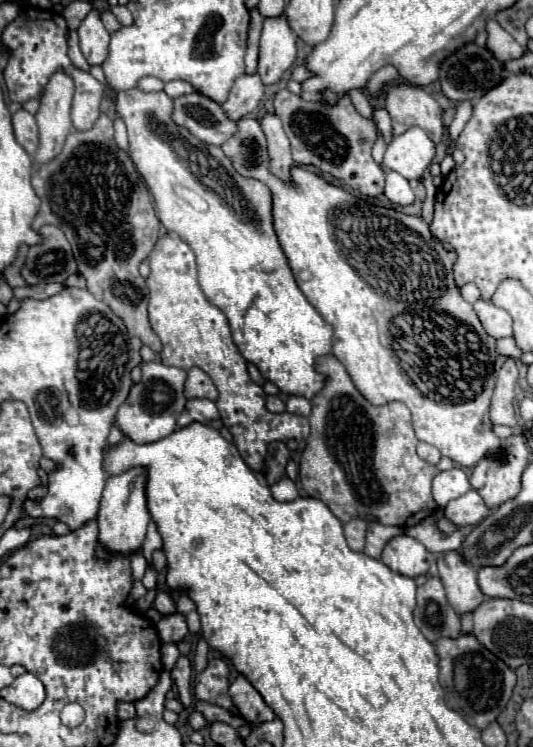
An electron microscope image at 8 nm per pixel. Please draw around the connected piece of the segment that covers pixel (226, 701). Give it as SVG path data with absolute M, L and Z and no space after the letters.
M221 658L209 660L207 668L201 674L197 674L197 678L195 678L195 696L199 700L219 704L219 706L231 710L233 714L237 714L237 710L227 694L227 688L229 688L229 668L227 668L225 660L221 660Z

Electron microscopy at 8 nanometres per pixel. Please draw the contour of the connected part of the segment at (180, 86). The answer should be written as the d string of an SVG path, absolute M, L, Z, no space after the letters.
M173 80L173 82L167 82L165 84L165 92L171 96L171 98L179 98L179 96L185 96L185 94L191 94L195 88L189 84L189 82L183 82L183 80Z

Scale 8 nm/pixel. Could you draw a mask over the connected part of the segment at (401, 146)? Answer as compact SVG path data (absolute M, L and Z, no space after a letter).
M411 126L387 146L383 164L407 180L419 180L435 158L435 144L425 130Z

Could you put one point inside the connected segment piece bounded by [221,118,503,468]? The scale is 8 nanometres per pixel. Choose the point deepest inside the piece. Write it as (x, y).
(439, 361)

